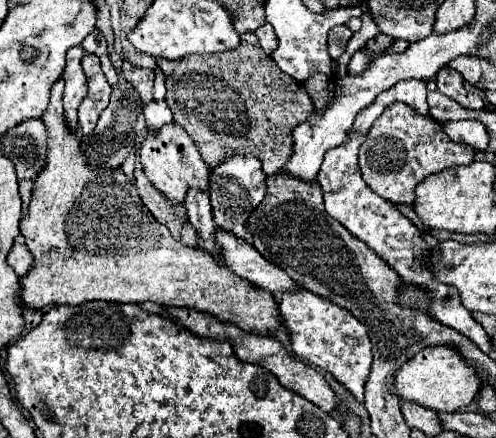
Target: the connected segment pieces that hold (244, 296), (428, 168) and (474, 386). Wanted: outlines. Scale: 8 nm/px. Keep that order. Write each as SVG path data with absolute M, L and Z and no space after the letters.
M64 80L52 86L52 96L42 120L48 134L48 164L42 168L32 188L32 200L28 214L20 222L20 234L26 238L26 246L34 256L32 270L20 280L22 296L20 304L36 310L46 310L52 304L78 306L90 300L106 302L156 302L162 306L198 308L210 312L220 320L234 322L246 332L266 334L284 326L278 312L278 300L272 292L256 288L246 280L234 276L224 264L218 264L214 256L200 248L184 246L174 240L170 230L162 226L150 210L142 204L134 184L124 176L120 168L88 168L80 152L80 142L68 132L62 110Z
M392 104L372 124L364 144L360 146L360 170L364 182L392 204L414 204L414 188L426 176L452 166L470 164L476 152L464 144L448 140L442 126L430 118L416 114L406 104Z
M430 346L410 358L396 374L390 392L404 402L420 404L434 412L456 412L466 408L480 390L480 380L474 368L468 368L464 358L450 346Z

